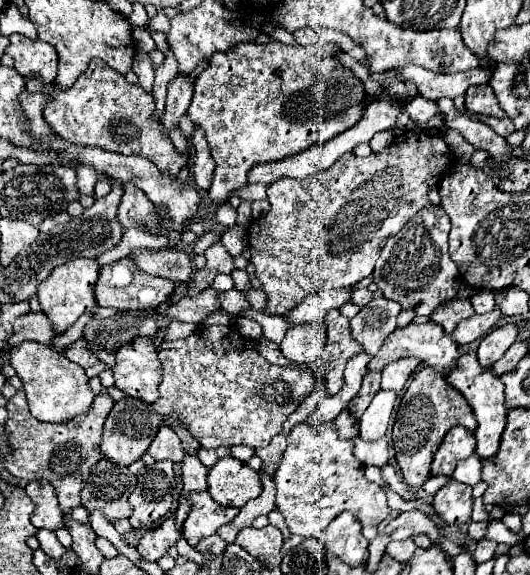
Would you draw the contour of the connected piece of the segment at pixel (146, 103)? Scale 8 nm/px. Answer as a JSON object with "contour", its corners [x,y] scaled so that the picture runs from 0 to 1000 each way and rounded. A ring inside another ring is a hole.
{"contour":[[[175,103],[138,151],[100,165],[100,176],[81,190],[81,203],[115,242],[228,270],[277,273],[300,290],[300,297],[334,304],[349,287],[349,273],[330,263],[326,249],[308,231],[304,214],[285,203],[289,186],[285,162],[274,162],[262,148],[240,144],[228,127],[213,123],[191,103]]]}

